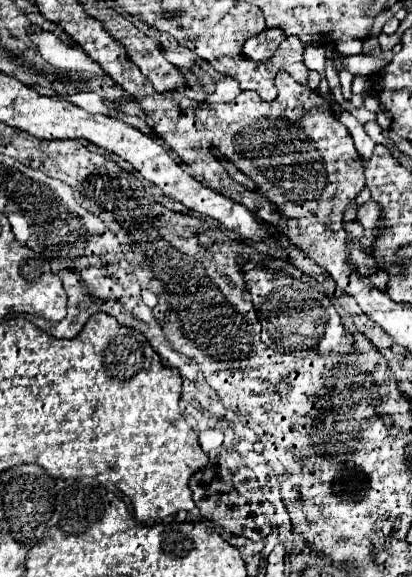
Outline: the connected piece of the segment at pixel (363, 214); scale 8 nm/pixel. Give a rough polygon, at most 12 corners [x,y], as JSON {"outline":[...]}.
{"outline":[[374,200],[358,208],[358,222],[364,226],[362,244],[374,240],[380,208]]}

